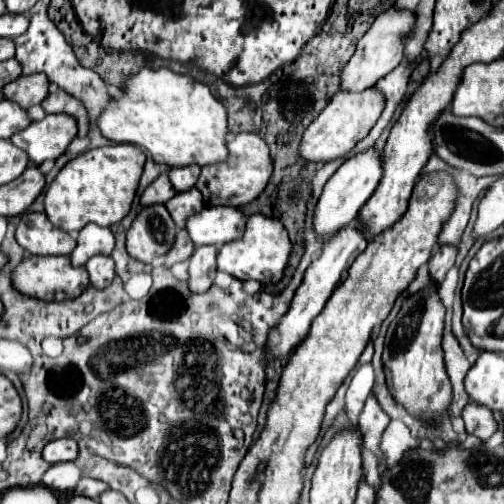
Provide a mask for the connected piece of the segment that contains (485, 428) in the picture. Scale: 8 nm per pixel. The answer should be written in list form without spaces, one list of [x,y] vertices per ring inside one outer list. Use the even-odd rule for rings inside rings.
[[[468,403],[462,417],[466,423],[466,433],[478,437],[480,441],[488,441],[498,429],[492,411],[488,411],[486,407],[480,407],[478,403]]]

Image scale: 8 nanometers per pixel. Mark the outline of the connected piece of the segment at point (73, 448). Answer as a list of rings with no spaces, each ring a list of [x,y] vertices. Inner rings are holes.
[[[66,437],[66,439],[58,439],[58,441],[52,441],[44,447],[42,451],[42,457],[48,461],[48,463],[62,463],[62,461],[74,461],[78,457],[78,445],[74,439]]]

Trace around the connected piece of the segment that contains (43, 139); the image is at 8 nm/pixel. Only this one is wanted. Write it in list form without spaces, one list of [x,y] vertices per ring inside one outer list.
[[[56,113],[32,123],[24,131],[16,133],[10,141],[22,147],[30,155],[30,159],[40,165],[48,159],[56,161],[60,155],[64,155],[76,133],[76,119],[66,113]]]

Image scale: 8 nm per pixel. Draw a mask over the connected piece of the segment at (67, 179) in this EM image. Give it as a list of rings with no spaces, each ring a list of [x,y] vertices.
[[[134,145],[88,149],[66,163],[54,183],[46,189],[44,211],[48,219],[66,233],[76,233],[88,223],[96,223],[100,227],[112,227],[114,223],[120,223],[130,213],[144,163],[146,155]]]

